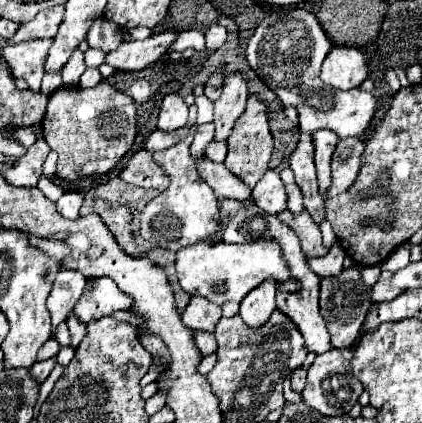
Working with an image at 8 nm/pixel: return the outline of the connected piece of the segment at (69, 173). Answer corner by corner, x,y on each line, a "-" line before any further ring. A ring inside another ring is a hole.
107,83
93,89
61,87
49,95
43,139
59,153
57,177
65,181
107,173
131,149
135,135
135,101

